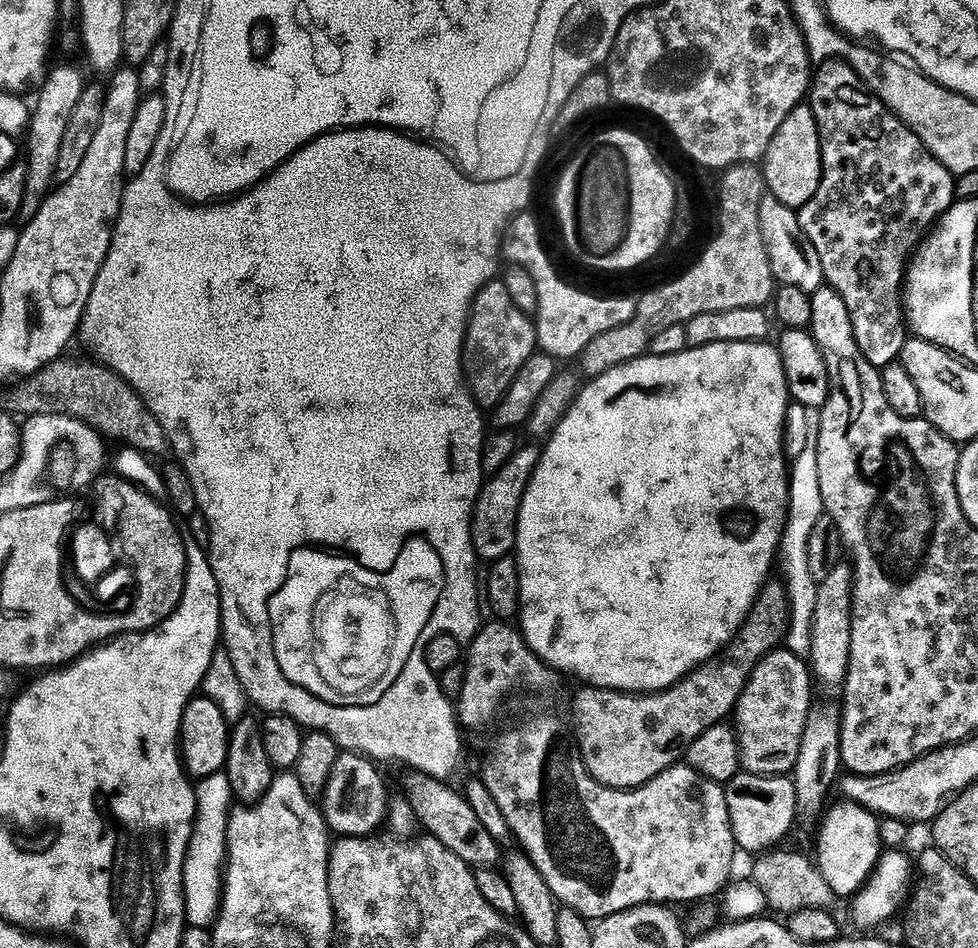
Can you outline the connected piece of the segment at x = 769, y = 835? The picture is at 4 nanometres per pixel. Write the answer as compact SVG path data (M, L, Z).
M741 774L727 784L726 791L732 829L739 851L764 854L775 849L779 845L776 843L791 830L792 823L796 820L798 801L795 783L788 776Z

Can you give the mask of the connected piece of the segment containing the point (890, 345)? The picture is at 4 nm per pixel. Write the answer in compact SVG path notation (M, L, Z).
M855 68L848 71L848 84L838 90L838 102L842 100L842 106L848 106L848 124L846 108L840 114L840 120L844 116L844 130L848 126L848 136L830 136L830 142L836 142L836 152L848 152L848 296L844 301L852 315L852 330L859 355L878 370L883 370L905 355L910 328L906 323L902 289L910 261L929 233L957 203L958 180L942 161L925 148L912 129L869 89Z

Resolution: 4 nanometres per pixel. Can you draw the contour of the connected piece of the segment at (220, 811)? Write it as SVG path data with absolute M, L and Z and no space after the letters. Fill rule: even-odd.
M227 775L210 776L198 784L198 813L192 844L184 863L184 918L187 927L211 929L220 915L224 894L224 869L228 858L228 817L234 807L232 783Z

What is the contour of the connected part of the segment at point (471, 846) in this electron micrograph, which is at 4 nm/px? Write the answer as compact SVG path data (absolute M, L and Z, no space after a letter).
M428 780L425 785L424 793L418 801L418 813L423 827L432 831L429 832L431 839L446 846L446 850L458 854L458 858L472 865L473 869L495 869L500 860L501 841L494 839L490 830L482 826L482 818L478 818L474 806L470 806L467 795L460 793L459 796L452 786L438 780Z

